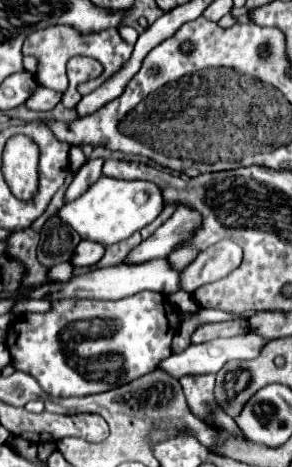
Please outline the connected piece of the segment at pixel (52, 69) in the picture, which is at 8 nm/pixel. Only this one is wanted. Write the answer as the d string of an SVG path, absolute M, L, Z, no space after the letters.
M45 27L45 29L39 29L39 31L33 31L25 43L23 43L23 55L33 55L39 59L39 69L35 73L35 79L39 85L43 87L49 87L49 89L55 89L55 91L61 91L65 93L67 87L69 87L69 79L67 79L67 73L65 73L65 65L71 57L91 57L95 61L99 61L103 65L103 73L97 77L97 79L91 79L91 81L85 81L85 83L79 83L77 85L77 91L81 95L89 95L91 91L95 91L101 83L105 83L115 71L121 69L121 65L131 57L133 53L133 45L125 43L119 35L117 29L103 29L103 31L95 31L95 33L89 33L89 35L83 35L81 31L75 31L75 27Z

